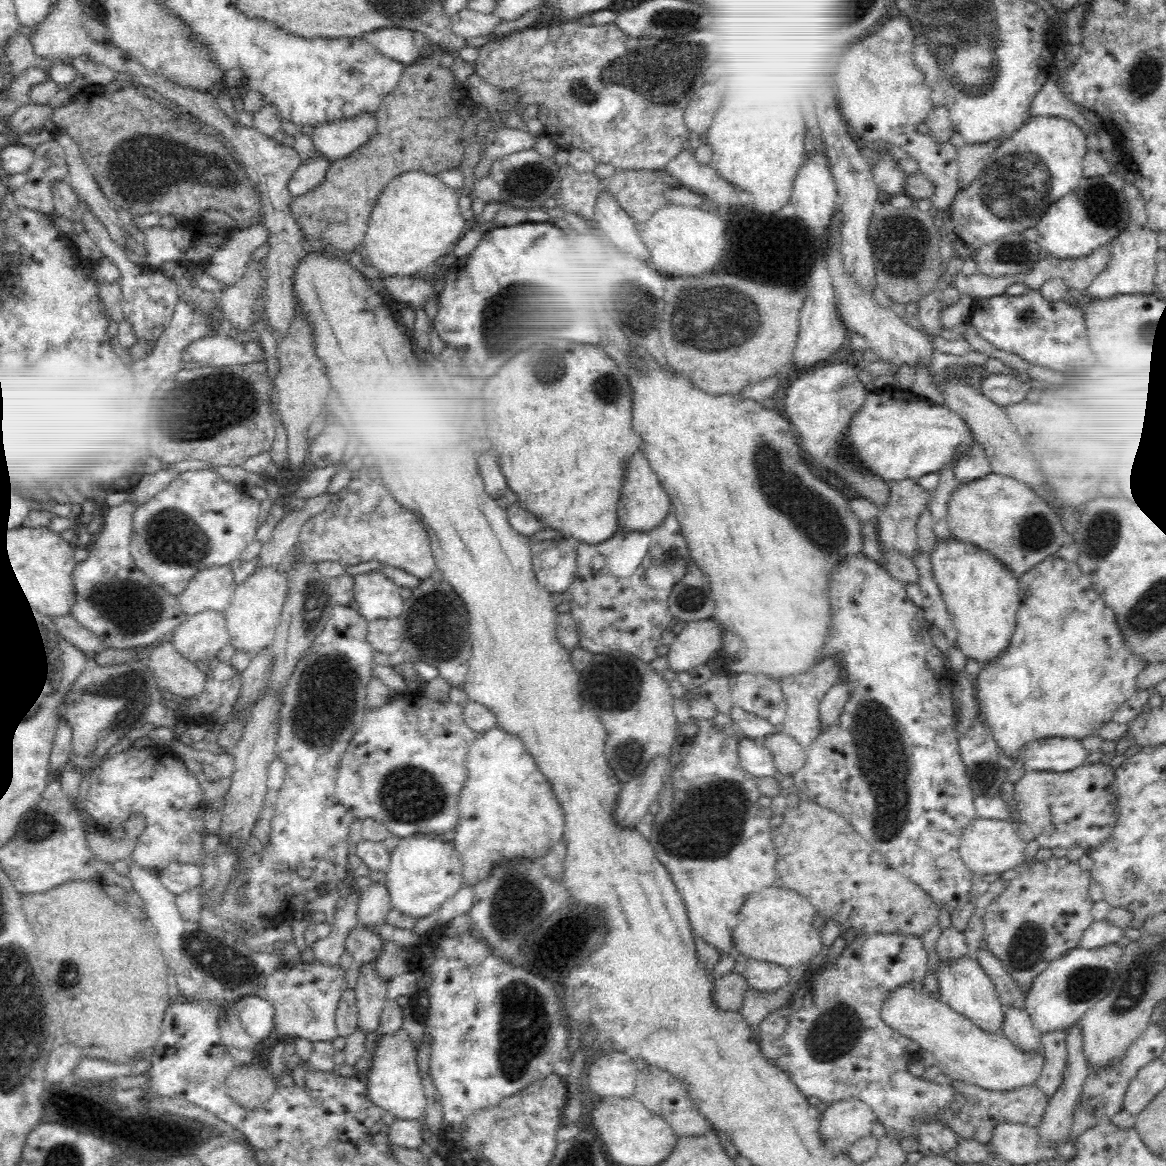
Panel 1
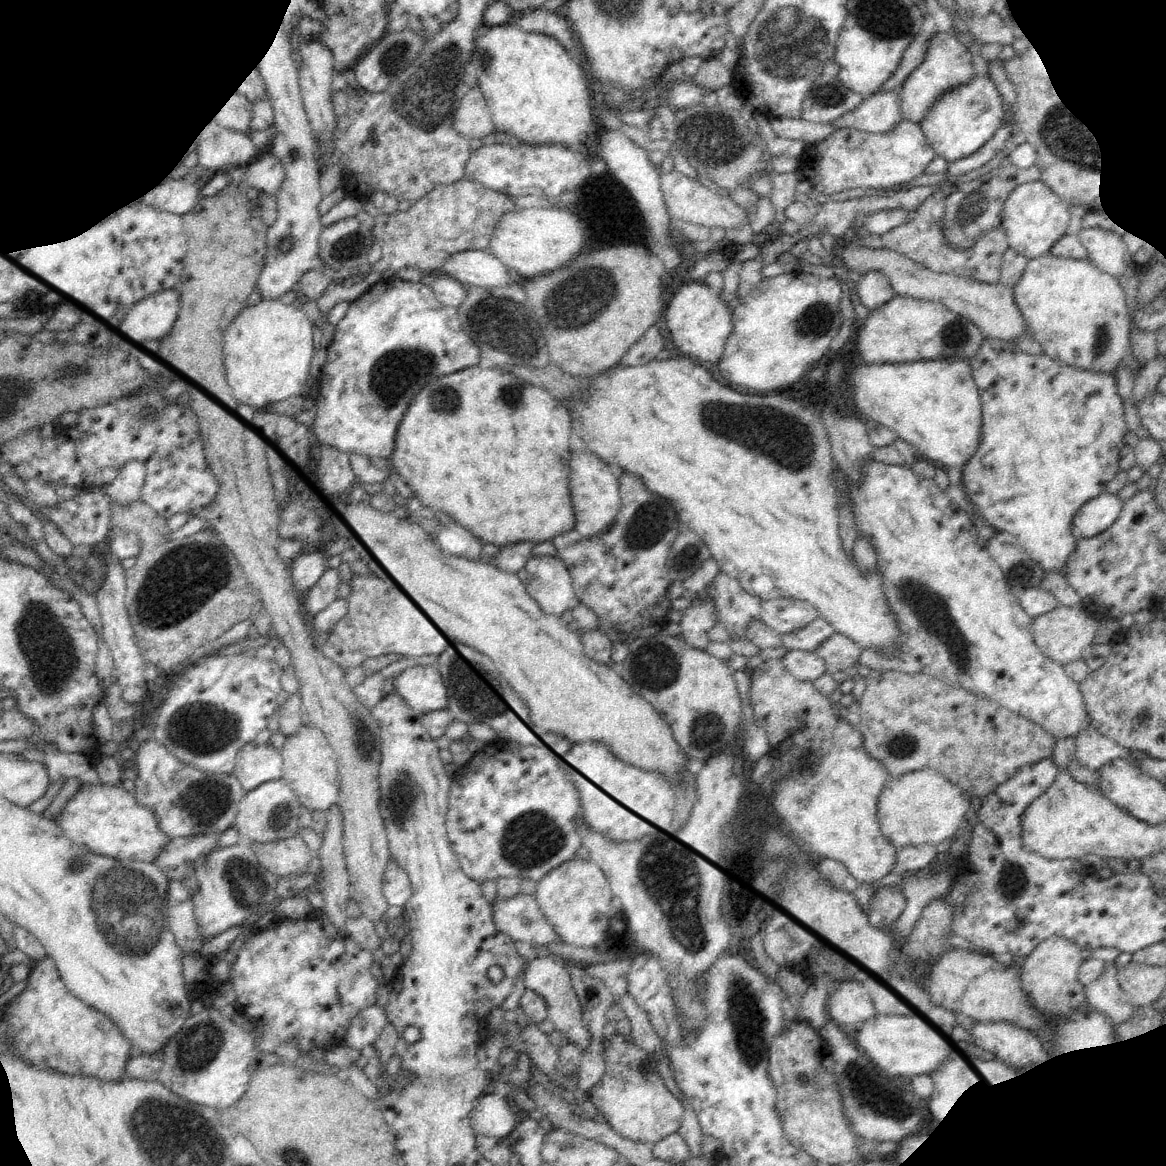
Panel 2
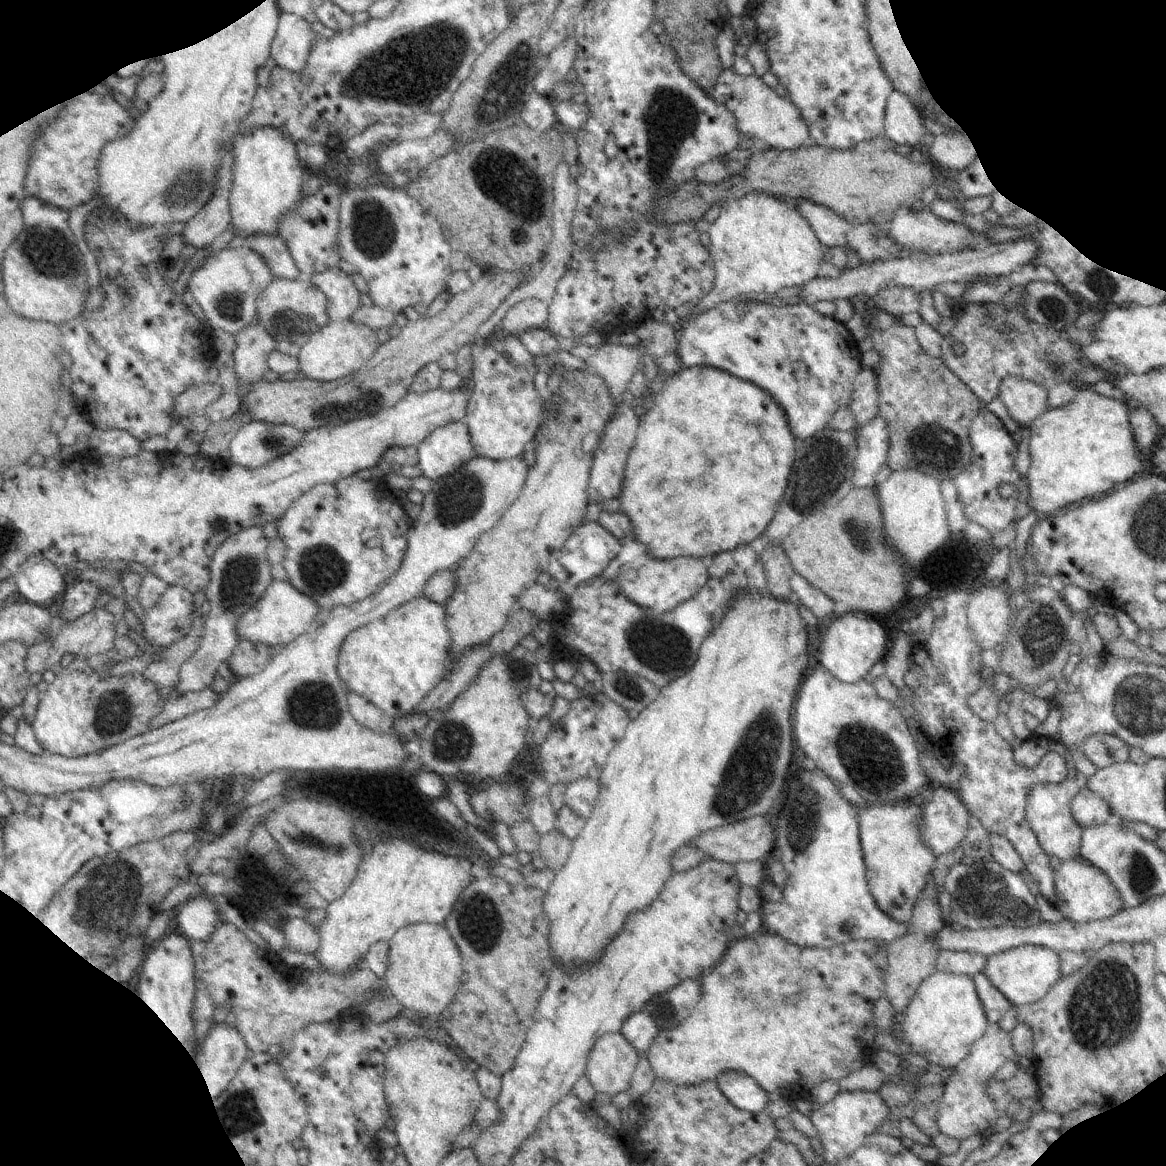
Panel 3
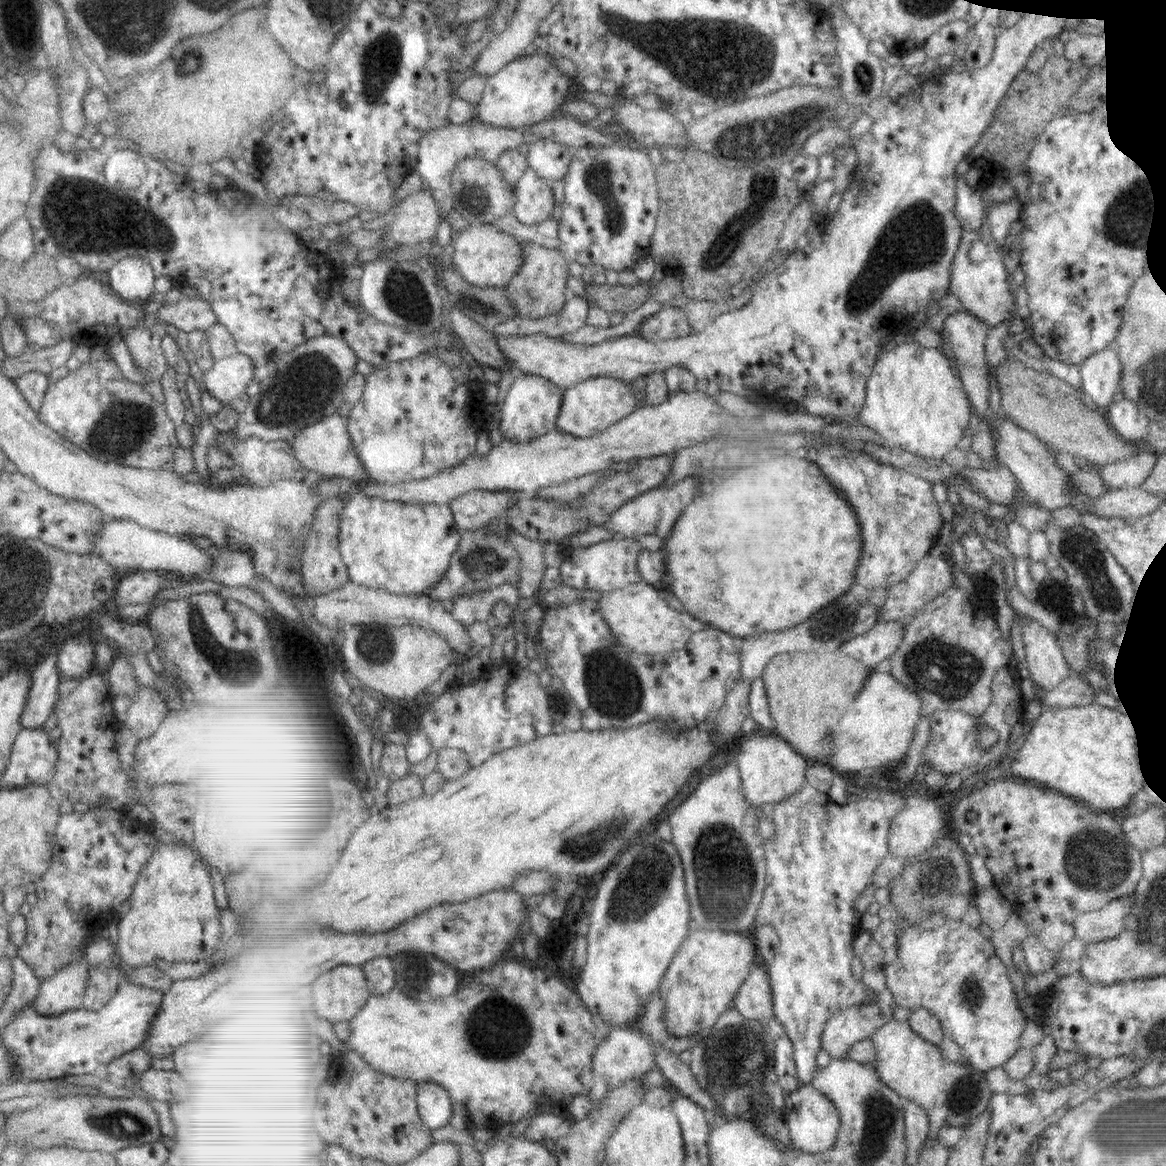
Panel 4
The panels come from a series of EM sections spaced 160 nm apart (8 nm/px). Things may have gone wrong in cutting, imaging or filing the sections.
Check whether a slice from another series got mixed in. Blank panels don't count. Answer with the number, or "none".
none

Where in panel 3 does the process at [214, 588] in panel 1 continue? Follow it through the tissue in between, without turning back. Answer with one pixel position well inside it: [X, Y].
[340, 291]

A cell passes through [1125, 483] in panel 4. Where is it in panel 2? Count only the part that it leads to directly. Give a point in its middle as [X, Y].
[233, 111]

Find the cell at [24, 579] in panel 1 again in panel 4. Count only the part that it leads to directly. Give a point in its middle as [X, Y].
[528, 90]

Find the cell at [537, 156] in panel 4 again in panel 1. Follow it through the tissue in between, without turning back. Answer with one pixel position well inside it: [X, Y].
[116, 599]

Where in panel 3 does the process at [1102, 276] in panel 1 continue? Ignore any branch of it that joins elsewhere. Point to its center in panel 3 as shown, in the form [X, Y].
[1140, 872]

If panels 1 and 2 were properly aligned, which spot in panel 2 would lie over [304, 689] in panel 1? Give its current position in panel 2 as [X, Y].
[385, 800]

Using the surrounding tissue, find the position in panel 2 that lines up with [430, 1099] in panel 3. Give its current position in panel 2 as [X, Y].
[1063, 822]

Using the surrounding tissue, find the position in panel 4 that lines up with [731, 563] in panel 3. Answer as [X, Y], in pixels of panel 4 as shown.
[717, 649]

